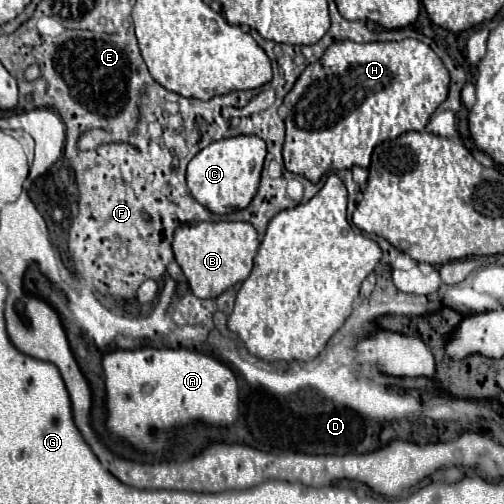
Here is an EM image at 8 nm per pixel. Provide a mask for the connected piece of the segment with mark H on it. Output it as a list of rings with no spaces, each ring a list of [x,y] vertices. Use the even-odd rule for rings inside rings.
[[[342,39],[342,41],[334,41],[324,55],[308,65],[302,75],[298,77],[296,85],[292,87],[292,91],[284,97],[286,109],[288,109],[288,117],[286,117],[286,141],[284,141],[284,165],[290,173],[294,175],[302,175],[306,177],[310,183],[318,183],[322,179],[322,173],[330,173],[330,171],[340,171],[340,169],[350,169],[354,165],[358,167],[368,167],[371,162],[371,156],[374,147],[386,139],[396,139],[398,135],[406,133],[406,131],[422,131],[430,119],[430,115],[436,111],[436,107],[446,99],[448,95],[448,85],[450,85],[450,75],[448,69],[444,67],[444,63],[440,61],[440,57],[422,41],[418,39],[402,39],[402,41],[384,41],[384,43],[354,43],[350,39]]]

